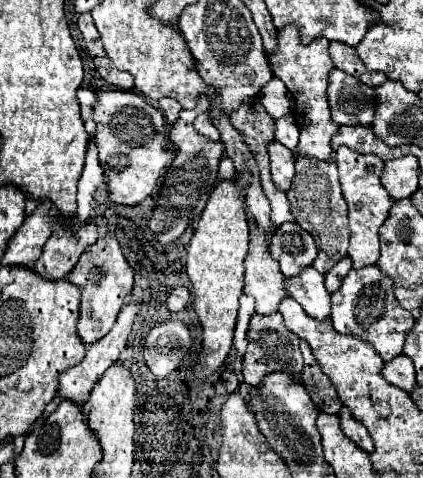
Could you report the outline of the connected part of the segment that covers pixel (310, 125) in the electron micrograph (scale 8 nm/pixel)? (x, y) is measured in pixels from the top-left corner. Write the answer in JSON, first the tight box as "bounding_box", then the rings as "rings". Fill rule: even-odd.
{"bounding_box":[269,27,339,159],"rings":[[[285,27],[277,33],[277,51],[269,55],[269,63],[273,75],[279,77],[293,97],[293,117],[301,127],[301,141],[297,145],[299,155],[309,155],[315,159],[329,159],[331,157],[331,137],[337,133],[339,125],[331,119],[329,103],[325,97],[325,89],[329,83],[329,71],[333,69],[333,61],[329,57],[329,41],[317,39],[309,45],[299,41],[299,31],[295,27]]]}

